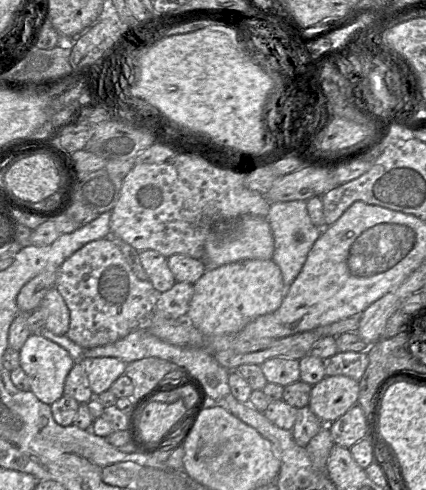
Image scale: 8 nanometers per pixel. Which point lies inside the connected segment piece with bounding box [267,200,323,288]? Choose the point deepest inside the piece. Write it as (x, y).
(294, 234)

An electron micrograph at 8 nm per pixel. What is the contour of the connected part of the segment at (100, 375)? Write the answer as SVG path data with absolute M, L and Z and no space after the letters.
M82 357L79 361L83 367L86 381L94 396L110 389L114 381L125 373L126 363L115 357Z

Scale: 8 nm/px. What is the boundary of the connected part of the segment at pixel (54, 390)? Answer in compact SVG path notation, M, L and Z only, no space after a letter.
M31 333L19 350L20 367L29 379L30 391L49 405L64 395L65 379L75 362L63 347L39 333Z

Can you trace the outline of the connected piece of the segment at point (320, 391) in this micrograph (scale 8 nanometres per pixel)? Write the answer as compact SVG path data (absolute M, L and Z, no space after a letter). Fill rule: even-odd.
M344 375L325 376L312 386L309 408L330 424L357 404L358 394L359 381Z

